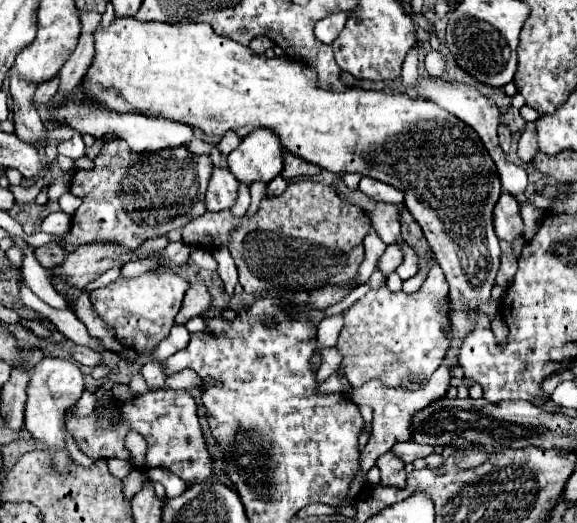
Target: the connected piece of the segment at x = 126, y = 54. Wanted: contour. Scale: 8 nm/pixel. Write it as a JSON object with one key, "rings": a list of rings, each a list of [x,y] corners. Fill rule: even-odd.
{"rings":[[[133,16],[113,18],[109,28],[101,24],[95,28],[95,58],[87,74],[81,80],[85,100],[99,108],[115,112],[137,112],[145,116],[169,118],[175,122],[201,128],[207,134],[223,136],[227,130],[235,130],[239,138],[247,136],[253,128],[271,128],[287,150],[305,158],[329,172],[357,172],[377,178],[395,186],[405,194],[405,208],[423,228],[423,234],[449,282],[451,302],[451,344],[441,366],[429,378],[429,382],[417,390],[393,390],[381,386],[381,382],[367,382],[365,386],[351,390],[349,398],[355,404],[367,404],[373,408],[373,434],[359,458],[361,474],[351,482],[347,496],[357,496],[363,488],[365,472],[375,466],[375,460],[389,452],[395,442],[411,440],[411,418],[431,402],[445,396],[451,386],[451,364],[457,362],[459,342],[475,328],[475,314],[479,308],[469,308],[469,302],[489,302],[495,274],[501,264],[499,238],[493,228],[493,208],[501,196],[499,172],[487,154],[481,138],[475,134],[471,142],[455,142],[455,116],[447,114],[435,102],[409,94],[367,92],[361,88],[349,88],[345,92],[323,90],[315,86],[315,72],[303,62],[293,58],[267,58],[253,52],[249,46],[235,44],[225,36],[217,36],[209,24],[165,24],[165,22],[141,22]]]}

